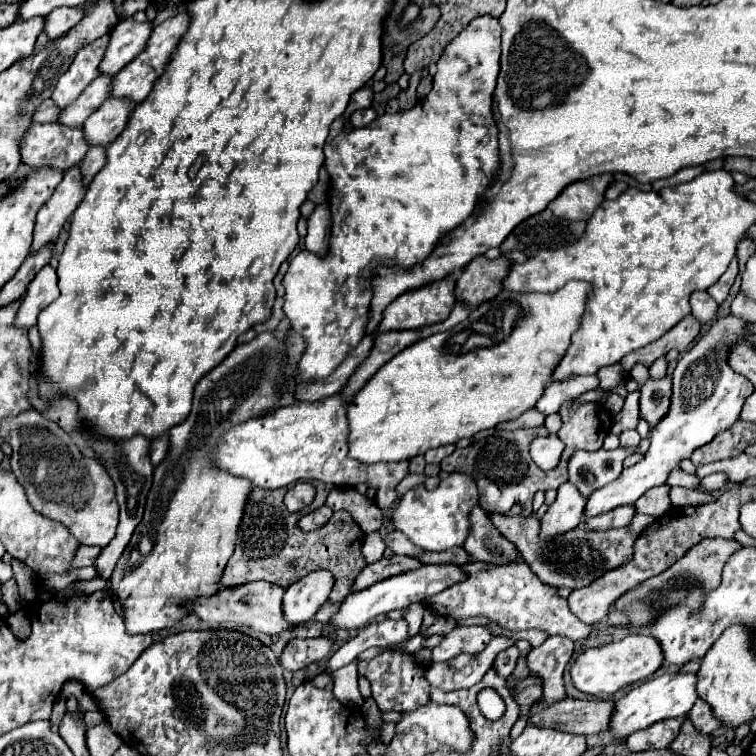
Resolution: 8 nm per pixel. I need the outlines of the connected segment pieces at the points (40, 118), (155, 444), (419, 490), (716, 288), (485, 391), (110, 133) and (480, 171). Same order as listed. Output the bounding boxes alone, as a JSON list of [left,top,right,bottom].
[[33,100,59,124],[151,434,169,466],[389,472,481,552],[707,258,737,304],[347,280,591,464],[81,98,135,146],[283,16,501,382]]

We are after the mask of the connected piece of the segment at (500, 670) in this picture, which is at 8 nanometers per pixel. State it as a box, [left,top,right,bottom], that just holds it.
[493,646,519,678]

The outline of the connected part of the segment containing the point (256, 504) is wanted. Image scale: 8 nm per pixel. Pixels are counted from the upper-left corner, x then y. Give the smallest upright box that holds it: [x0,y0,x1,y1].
[221,488,365,602]

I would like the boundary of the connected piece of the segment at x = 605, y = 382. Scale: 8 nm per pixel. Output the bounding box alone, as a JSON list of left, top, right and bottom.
[596,362,623,388]

